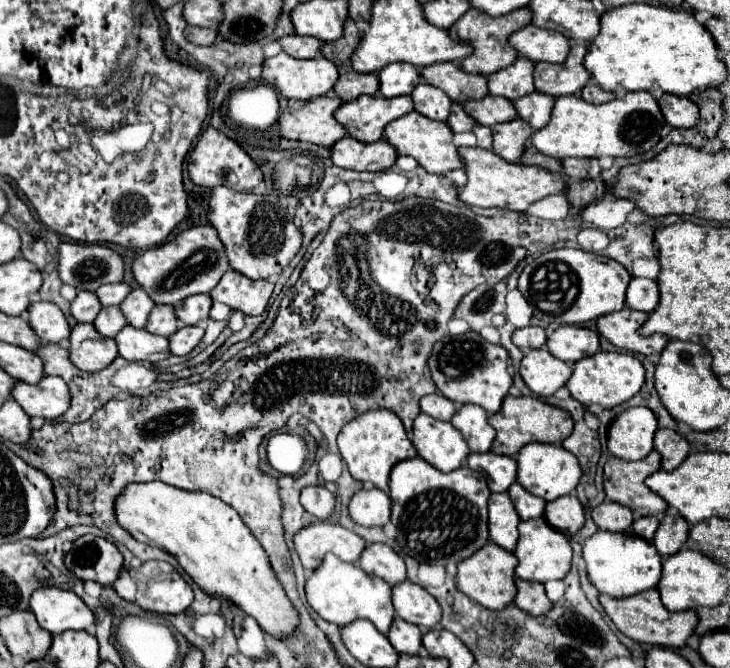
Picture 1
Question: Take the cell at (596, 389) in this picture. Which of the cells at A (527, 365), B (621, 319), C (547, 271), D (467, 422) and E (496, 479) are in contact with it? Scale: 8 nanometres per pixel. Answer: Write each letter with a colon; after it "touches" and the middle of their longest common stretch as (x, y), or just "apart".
A: touches (571, 374)
B: touches (628, 352)
C: apart
D: apart
E: apart

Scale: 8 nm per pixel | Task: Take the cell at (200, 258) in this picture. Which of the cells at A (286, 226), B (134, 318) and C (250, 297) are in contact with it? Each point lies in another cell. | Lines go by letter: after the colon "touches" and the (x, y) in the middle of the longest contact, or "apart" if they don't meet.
A: touches (221, 242)
B: touches (147, 294)
C: touches (219, 280)

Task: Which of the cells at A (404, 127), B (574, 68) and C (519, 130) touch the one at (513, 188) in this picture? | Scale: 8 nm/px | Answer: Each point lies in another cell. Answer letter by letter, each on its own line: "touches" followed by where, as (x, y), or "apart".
A: touches (461, 157)
B: apart
C: touches (504, 158)

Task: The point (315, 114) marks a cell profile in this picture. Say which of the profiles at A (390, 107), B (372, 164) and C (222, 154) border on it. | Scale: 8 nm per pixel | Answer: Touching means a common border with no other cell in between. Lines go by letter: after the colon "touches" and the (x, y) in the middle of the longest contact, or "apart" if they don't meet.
A: touches (339, 121)
B: touches (338, 140)
C: apart

